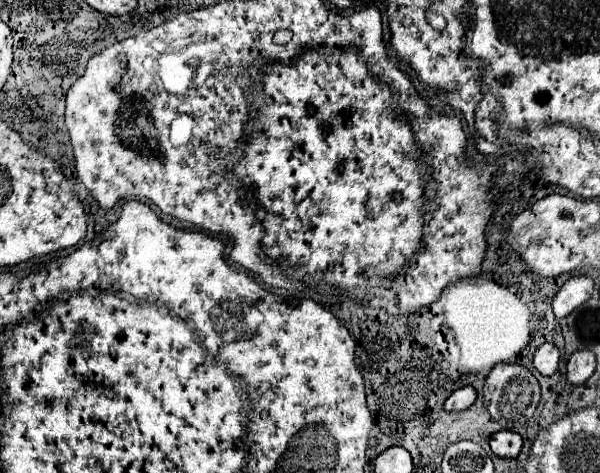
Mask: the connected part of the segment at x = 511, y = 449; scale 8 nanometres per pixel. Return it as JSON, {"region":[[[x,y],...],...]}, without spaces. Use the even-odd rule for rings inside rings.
{"region":[[[498,431],[490,437],[490,447],[498,457],[516,457],[522,449],[522,437],[516,431]]]}

